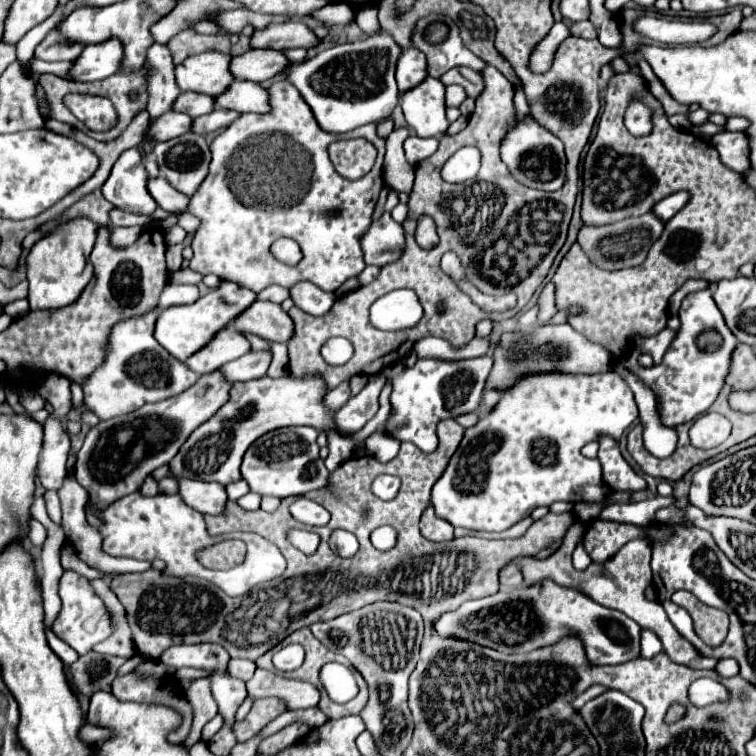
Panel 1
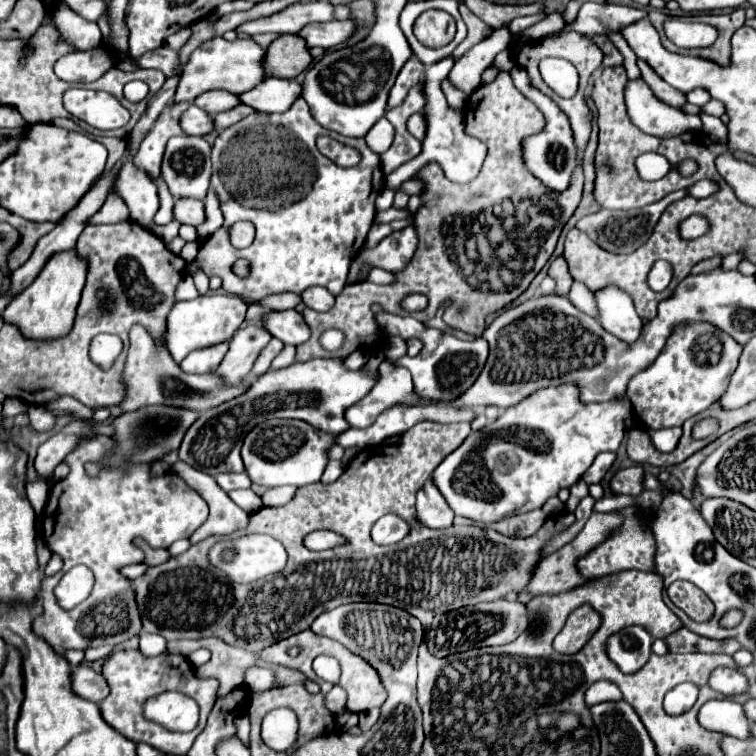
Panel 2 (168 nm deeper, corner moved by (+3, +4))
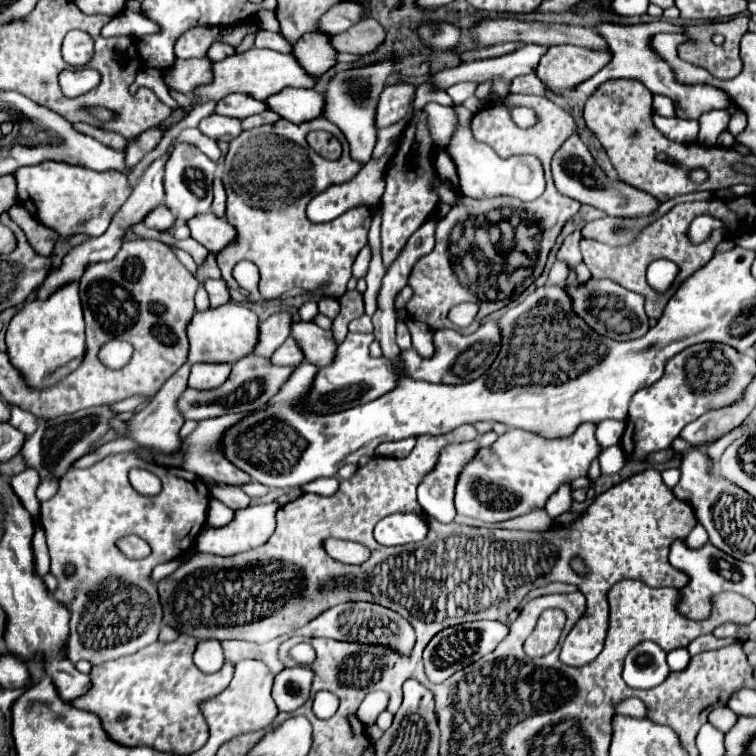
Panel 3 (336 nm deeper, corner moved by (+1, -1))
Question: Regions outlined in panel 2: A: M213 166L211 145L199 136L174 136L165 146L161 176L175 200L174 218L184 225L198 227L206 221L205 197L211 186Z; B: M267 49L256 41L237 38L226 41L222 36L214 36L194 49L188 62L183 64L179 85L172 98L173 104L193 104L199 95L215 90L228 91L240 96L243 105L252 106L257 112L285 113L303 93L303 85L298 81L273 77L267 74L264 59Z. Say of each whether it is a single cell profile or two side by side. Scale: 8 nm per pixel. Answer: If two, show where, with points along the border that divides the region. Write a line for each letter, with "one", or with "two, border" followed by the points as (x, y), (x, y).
A: two, border (175, 200), (178, 197), (186, 197), (198, 198), (203, 201)
B: two, border (268, 75), (255, 86), (238, 95)

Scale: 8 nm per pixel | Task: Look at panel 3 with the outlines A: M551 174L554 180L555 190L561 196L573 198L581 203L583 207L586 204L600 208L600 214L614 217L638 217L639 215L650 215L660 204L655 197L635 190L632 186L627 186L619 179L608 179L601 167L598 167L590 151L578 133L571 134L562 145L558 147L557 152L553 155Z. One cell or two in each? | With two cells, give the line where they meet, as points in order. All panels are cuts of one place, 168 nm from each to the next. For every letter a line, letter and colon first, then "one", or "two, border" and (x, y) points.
A: one

